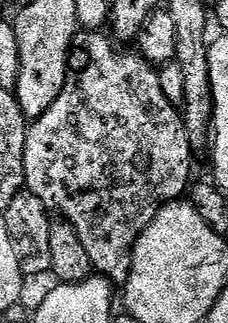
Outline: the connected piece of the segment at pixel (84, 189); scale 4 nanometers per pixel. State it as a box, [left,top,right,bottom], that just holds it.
[24,31,194,283]

